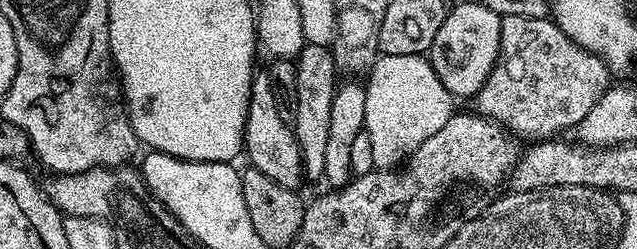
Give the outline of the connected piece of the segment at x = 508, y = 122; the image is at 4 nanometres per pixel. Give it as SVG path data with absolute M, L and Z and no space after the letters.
M501 16L500 56L496 60L490 78L474 97L475 111L497 120L511 135L521 141L539 142L559 137L564 131L575 129L577 124L590 114L590 106L606 94L610 86L608 65L593 52L578 46L551 18L522 18L521 16Z

